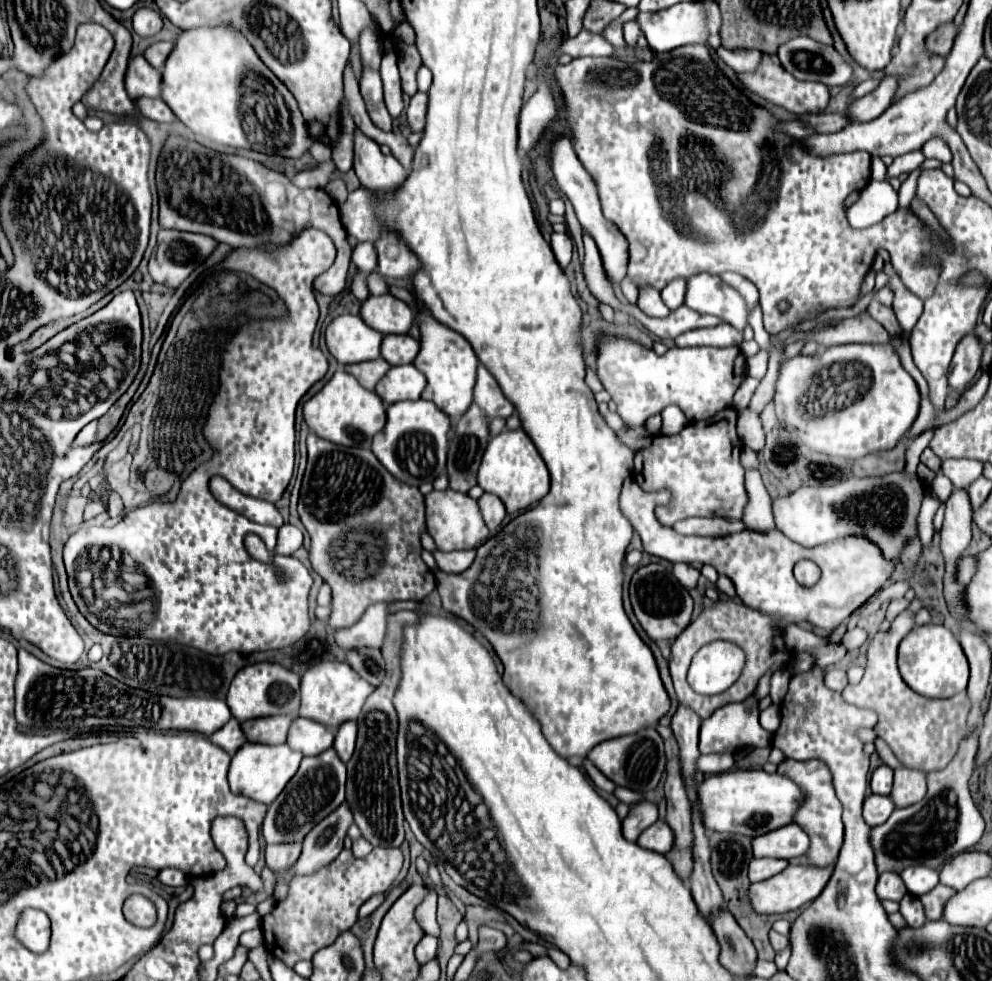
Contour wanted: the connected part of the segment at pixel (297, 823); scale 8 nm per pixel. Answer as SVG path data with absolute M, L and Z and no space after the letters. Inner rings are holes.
M324 751L316 757L304 757L298 775L290 779L286 791L270 803L268 813L262 823L262 837L266 843L300 843L304 837L328 817L344 801L344 783L346 783L346 765L338 759L336 751Z

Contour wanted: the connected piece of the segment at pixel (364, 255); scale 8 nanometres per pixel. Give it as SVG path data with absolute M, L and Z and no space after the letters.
M358 243L352 251L352 263L358 267L358 271L370 275L376 271L376 249L372 243Z

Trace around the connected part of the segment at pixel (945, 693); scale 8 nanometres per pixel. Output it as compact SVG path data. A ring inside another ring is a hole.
M928 623L910 631L910 635L906 635L906 639L902 639L900 643L898 667L906 685L924 697L954 697L956 693L962 693L968 685L968 659L958 639L940 625Z

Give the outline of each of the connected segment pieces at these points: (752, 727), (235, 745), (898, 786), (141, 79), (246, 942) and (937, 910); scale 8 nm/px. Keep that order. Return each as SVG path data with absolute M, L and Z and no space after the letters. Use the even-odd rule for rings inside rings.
M750 697L750 699L742 701L742 703L730 703L730 705L720 707L708 719L702 721L702 727L700 727L700 751L706 755L706 753L724 753L724 751L734 753L740 747L748 747L748 745L770 747L772 735L760 727L758 713L760 713L760 709L758 709L758 699L756 697Z
M232 717L222 729L218 729L212 737L210 737L212 743L216 743L218 747L222 747L228 755L234 755L244 743L246 743L246 735L238 723L236 717Z
M898 767L894 769L894 789L890 799L896 807L906 807L920 801L926 795L926 771Z
M136 55L128 63L126 73L126 91L132 101L140 97L160 97L162 95L162 75L146 63L142 55Z
M252 929L252 931L242 933L242 935L240 935L240 943L242 943L242 947L246 947L246 949L254 949L254 947L262 945L262 943L264 943L262 931L260 931L260 929Z
M940 883L940 885L936 885L930 893L926 893L926 895L920 897L928 921L938 921L938 919L942 919L942 915L944 915L944 905L946 905L946 901L948 901L950 897L954 897L954 893L956 893L956 891L954 891L952 887L946 887L946 885Z

